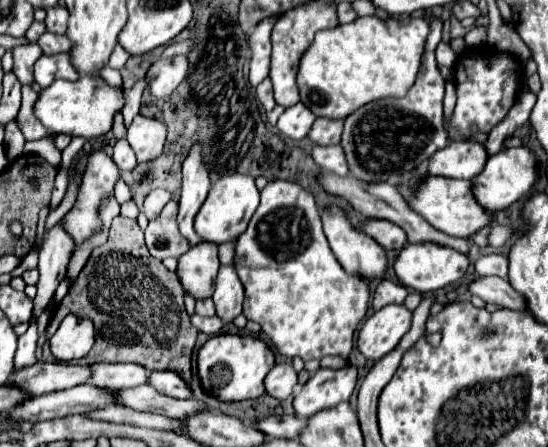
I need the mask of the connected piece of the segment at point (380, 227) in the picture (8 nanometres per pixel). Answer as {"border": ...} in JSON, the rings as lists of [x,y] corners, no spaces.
{"border":[[[368,220],[366,224],[360,224],[360,230],[372,236],[386,250],[400,250],[408,244],[406,232],[396,228],[396,224],[388,224],[388,220]]]}

